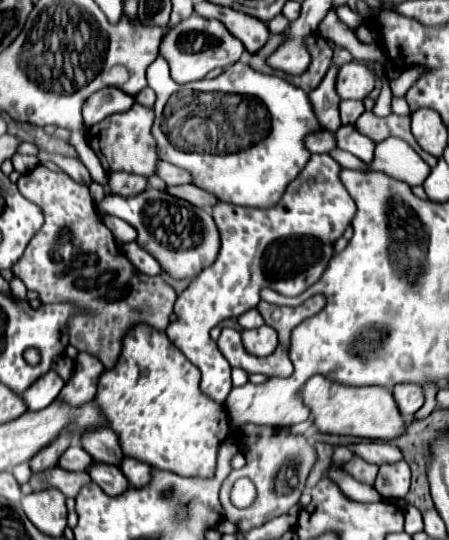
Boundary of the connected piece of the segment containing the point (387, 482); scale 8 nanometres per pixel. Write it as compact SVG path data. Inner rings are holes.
M397 462L379 466L379 474L373 486L385 500L393 500L393 498L405 498L405 494L409 492L409 480L411 470L407 462Z

